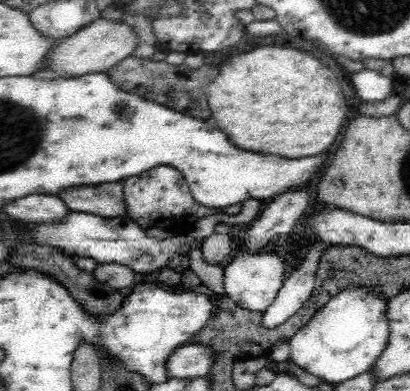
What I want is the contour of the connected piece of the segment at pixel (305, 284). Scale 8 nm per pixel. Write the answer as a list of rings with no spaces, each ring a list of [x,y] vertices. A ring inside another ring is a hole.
[[[325,244],[311,246],[303,264],[289,278],[285,278],[285,284],[281,286],[275,302],[263,314],[261,326],[275,328],[275,326],[287,322],[289,318],[293,318],[293,314],[297,314],[301,310],[301,306],[311,298],[311,292],[315,288],[317,262],[323,252],[325,252]]]

